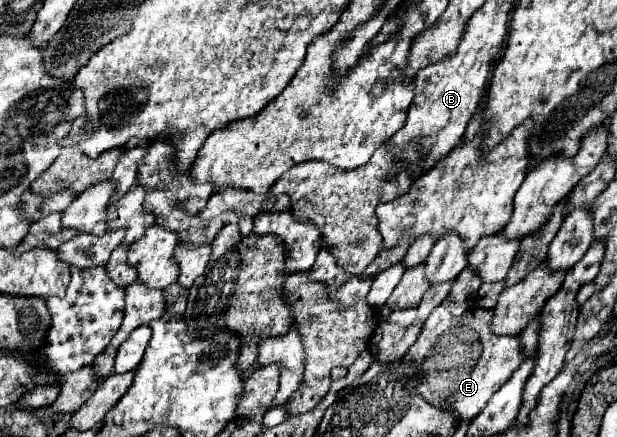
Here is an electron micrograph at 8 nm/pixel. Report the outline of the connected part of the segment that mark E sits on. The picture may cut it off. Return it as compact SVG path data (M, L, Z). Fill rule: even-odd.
M469 309L457 319L439 321L435 313L431 313L405 357L417 363L417 373L423 379L419 393L423 393L429 403L455 411L461 421L477 417L493 391L497 391L521 365L521 359L525 359L521 335L493 335L491 321L493 309Z

